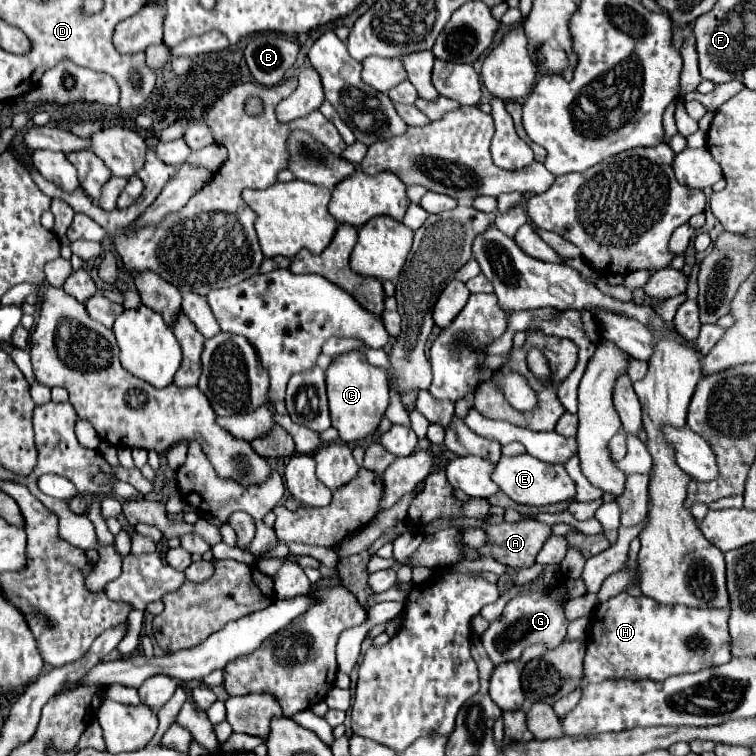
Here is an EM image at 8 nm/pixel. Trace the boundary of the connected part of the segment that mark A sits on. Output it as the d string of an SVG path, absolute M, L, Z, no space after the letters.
M524 515L516 523L503 521L492 527L490 539L494 545L482 549L484 555L508 565L510 569L522 569L534 565L534 559L546 539L552 535L550 525L538 521L532 515Z

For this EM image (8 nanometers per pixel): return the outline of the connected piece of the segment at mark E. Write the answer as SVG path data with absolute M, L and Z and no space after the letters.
M528 453L522 455L514 455L514 457L500 457L500 461L496 463L494 471L492 471L492 481L514 501L514 503L522 503L522 505L552 505L552 503L560 503L564 499L572 499L576 495L576 485L570 479L570 475L566 473L566 469L562 465L552 465L552 463L544 463Z

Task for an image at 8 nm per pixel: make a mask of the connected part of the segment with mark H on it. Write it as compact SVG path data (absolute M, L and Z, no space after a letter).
M620 593L600 603L600 607L592 615L588 649L584 657L584 677L590 683L600 683L608 679L664 681L672 675L698 673L708 667L722 665L732 659L728 617L730 609L692 609L686 605L662 605L646 595L632 597L628 593Z

